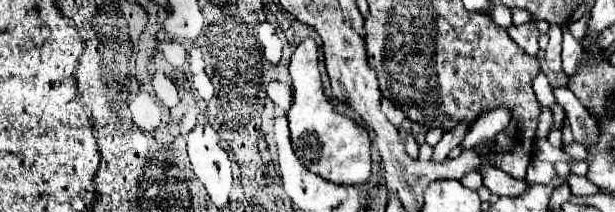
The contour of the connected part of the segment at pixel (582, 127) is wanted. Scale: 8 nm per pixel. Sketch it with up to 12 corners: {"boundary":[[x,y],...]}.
{"boundary":[[555,88],[575,142],[597,142],[597,126],[569,88]]}

